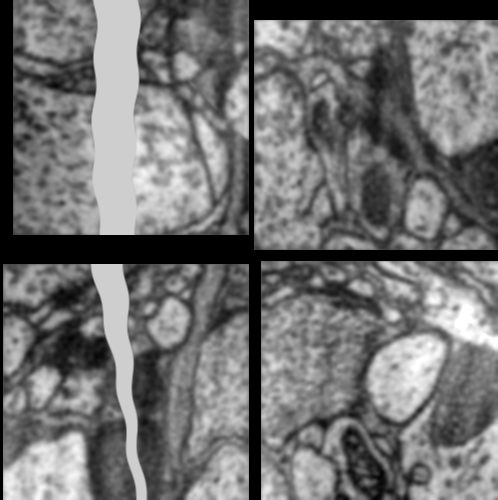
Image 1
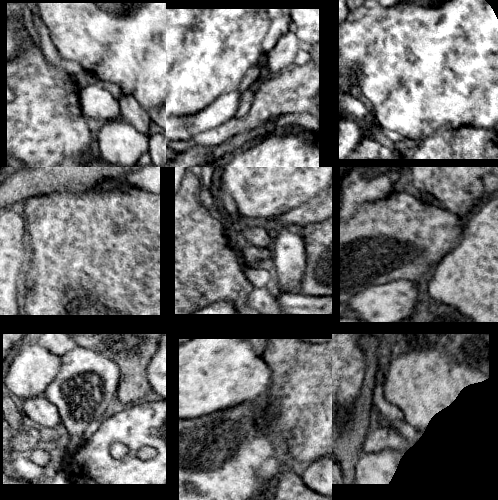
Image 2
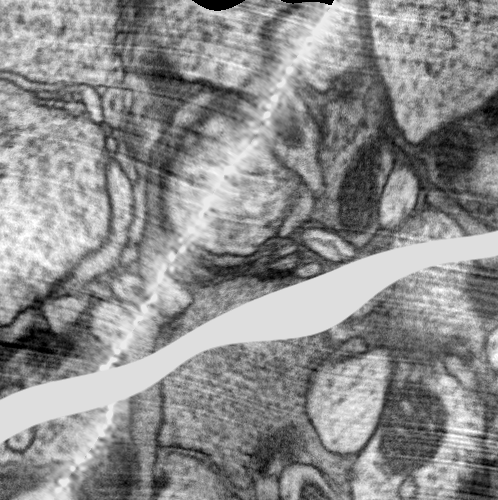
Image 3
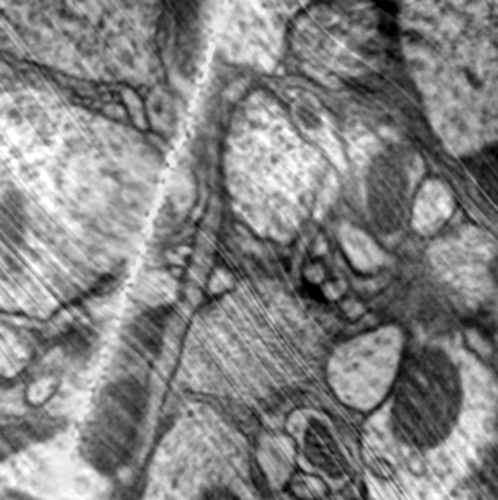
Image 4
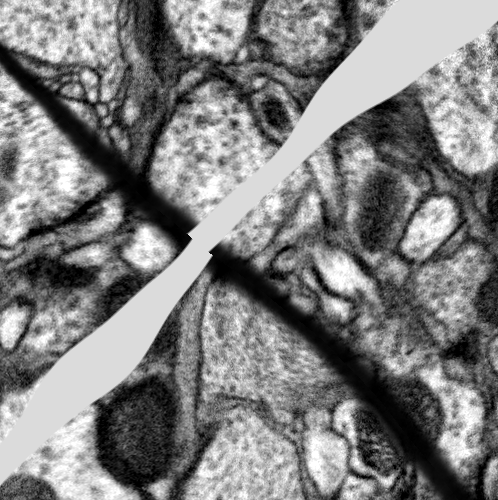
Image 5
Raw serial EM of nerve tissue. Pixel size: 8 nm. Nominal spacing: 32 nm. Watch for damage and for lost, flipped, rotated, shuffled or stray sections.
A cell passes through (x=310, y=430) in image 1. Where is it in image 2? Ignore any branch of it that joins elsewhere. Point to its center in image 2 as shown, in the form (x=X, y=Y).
(x=57, y=344)

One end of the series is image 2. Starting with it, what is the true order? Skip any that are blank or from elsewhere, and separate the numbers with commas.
2, 3, 4, 5, 1

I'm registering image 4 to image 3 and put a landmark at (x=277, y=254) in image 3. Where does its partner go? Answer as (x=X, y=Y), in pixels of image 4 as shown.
(x=311, y=253)

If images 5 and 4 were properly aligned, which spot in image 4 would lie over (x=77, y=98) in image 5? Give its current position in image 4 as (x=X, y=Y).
(x=122, y=121)

